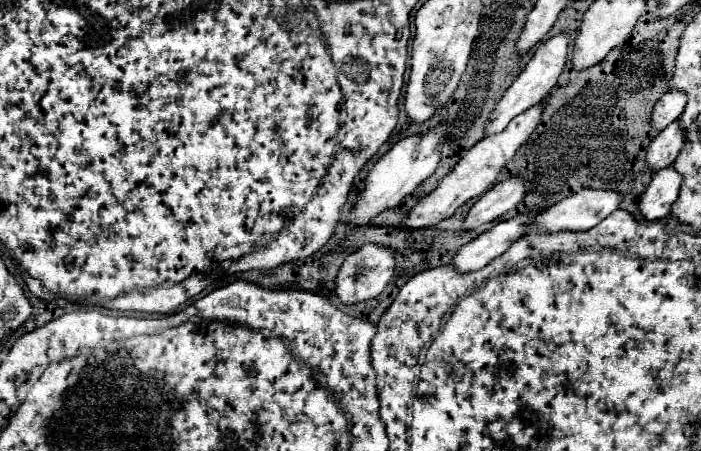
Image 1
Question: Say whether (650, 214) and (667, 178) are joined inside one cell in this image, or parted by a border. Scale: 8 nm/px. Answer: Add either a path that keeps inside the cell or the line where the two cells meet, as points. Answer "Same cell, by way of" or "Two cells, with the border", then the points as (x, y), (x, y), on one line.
Same cell, by way of (658, 201)

